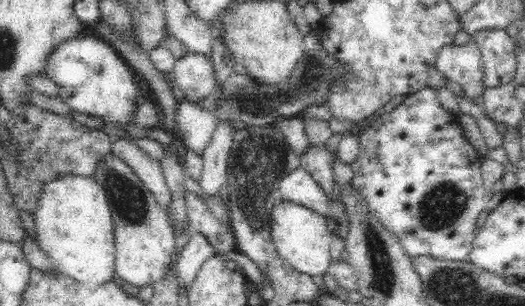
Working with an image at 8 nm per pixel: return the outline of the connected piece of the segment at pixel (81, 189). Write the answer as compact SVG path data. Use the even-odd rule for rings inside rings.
M58 175L45 182L33 212L36 242L52 258L58 271L85 285L96 286L112 279L115 273L115 236L109 202L104 189L92 178Z

